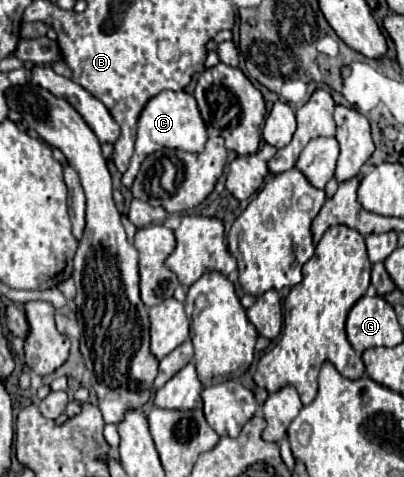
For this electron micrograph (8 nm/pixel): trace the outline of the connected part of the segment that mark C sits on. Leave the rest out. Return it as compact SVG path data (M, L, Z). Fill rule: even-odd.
M162 91L156 97L152 97L138 119L138 139L136 139L136 149L132 155L132 163L128 167L128 171L122 175L122 185L124 187L132 187L134 177L142 165L142 161L158 149L180 149L180 151L190 151L190 153L200 153L204 151L204 143L206 143L208 135L206 135L206 125L200 117L196 99L186 93L174 93L174 91Z

